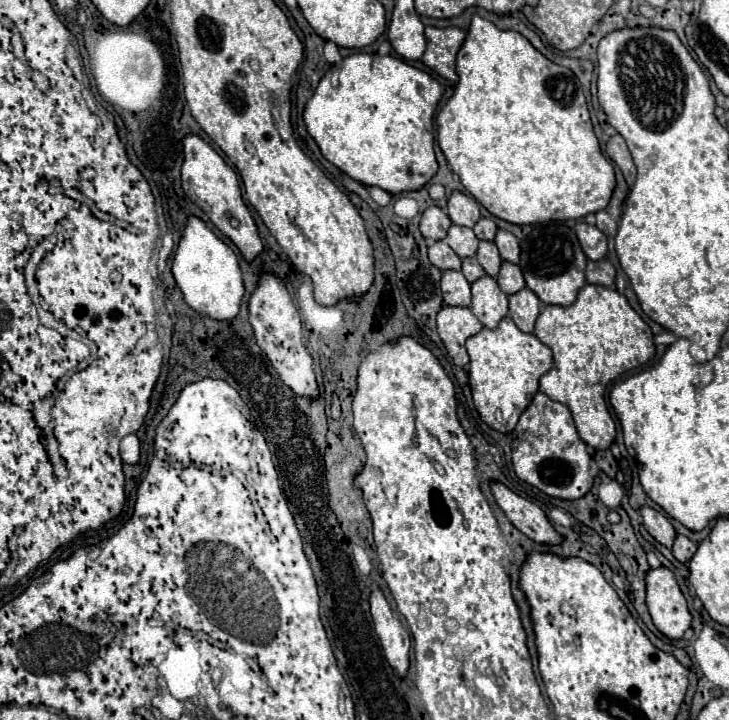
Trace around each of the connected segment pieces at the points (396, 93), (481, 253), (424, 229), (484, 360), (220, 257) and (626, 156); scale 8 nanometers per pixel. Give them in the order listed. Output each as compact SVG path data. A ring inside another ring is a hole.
M353 53L343 59L341 67L333 65L323 75L313 97L305 103L303 121L327 161L331 161L343 173L367 187L377 185L387 193L397 195L403 191L421 189L437 173L437 161L433 153L433 117L441 95L443 87L437 79L405 63L401 57L379 53Z
M479 241L479 249L477 249L477 261L481 263L481 267L485 269L487 275L495 277L499 273L499 267L501 267L501 255L495 247L495 243L491 241Z
M431 205L423 211L419 227L421 227L421 233L425 239L439 241L447 235L447 229L451 227L451 219L447 217L447 213L443 209L439 209L437 205Z
M505 317L497 325L497 329L483 327L477 335L467 339L465 347L471 357L469 385L471 385L473 401L481 419L491 429L497 429L501 433L513 431L519 415L523 413L523 409L529 405L529 401L535 397L539 389L539 377L545 375L553 363L551 349L545 343L541 343L533 333L519 331L509 317ZM497 411L501 411L503 415L503 421L505 421L503 429L495 417Z
M193 215L187 219L183 237L173 257L171 273L191 309L219 321L233 319L239 313L239 303L243 299L243 279L237 255L207 227L203 219Z
M613 135L607 143L607 155L617 163L617 167L621 169L627 185L631 187L635 183L635 165L631 159L631 153L625 145L625 139L621 135Z

